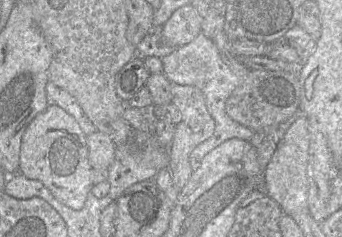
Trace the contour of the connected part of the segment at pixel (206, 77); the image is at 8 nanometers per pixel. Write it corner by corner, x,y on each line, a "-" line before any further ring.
155,27
145,35
143,40
136,47
136,56
142,58
150,56
162,58
162,72
171,83
195,86
204,94
206,108
214,120
215,127
213,135
196,146
189,155
189,163
193,172
199,168
201,161
206,154
225,141
231,138
238,138
248,142
251,140
254,131
234,121
226,113
226,101
238,85
238,77
223,61
215,40
207,38
200,32
188,44
178,48
169,47
164,44
161,38
159,27

